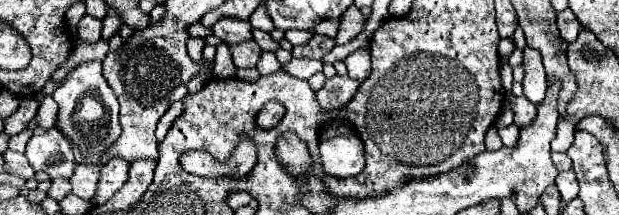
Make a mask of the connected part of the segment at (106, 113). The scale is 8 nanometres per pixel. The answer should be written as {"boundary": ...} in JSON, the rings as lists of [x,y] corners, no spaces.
{"boundary":[[[102,62],[80,64],[66,76],[52,98],[60,104],[56,126],[68,138],[68,142],[82,152],[82,158],[88,158],[86,154],[104,154],[118,140],[118,100],[102,76]]]}

